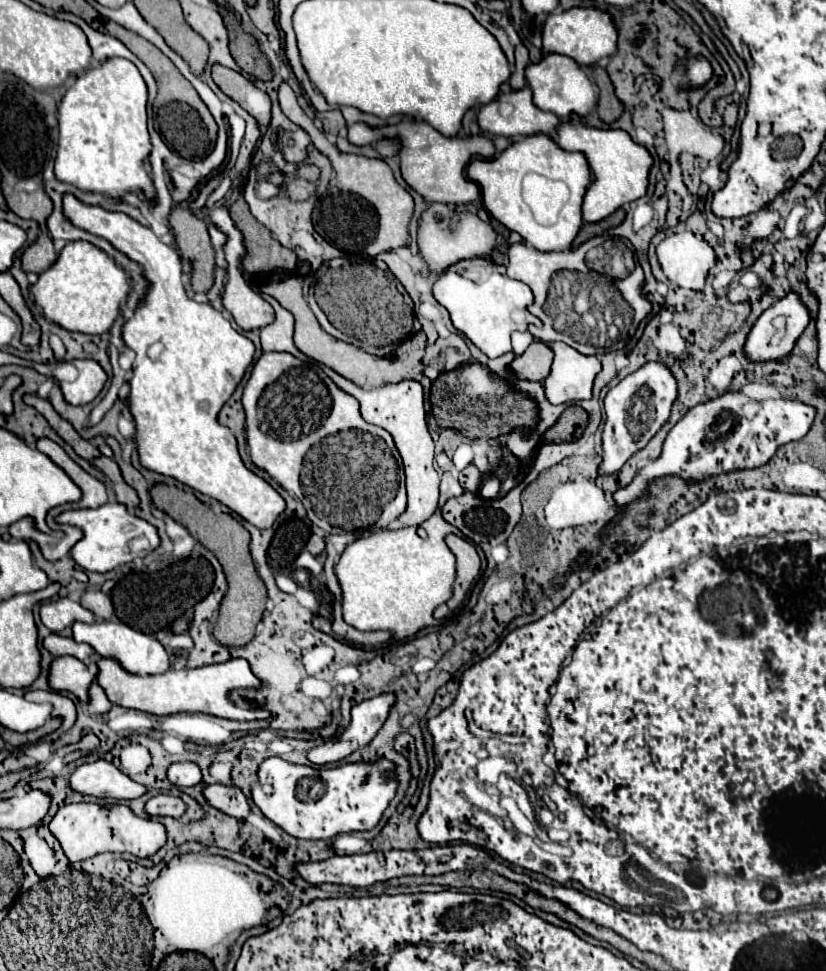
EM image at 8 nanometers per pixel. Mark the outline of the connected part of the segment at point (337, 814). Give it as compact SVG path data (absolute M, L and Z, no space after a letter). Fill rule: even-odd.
M269 757L259 767L259 781L253 785L253 801L265 817L299 839L329 839L349 831L371 831L377 827L387 805L397 793L399 783L393 771L395 763L387 759L315 769L283 761L281 757ZM305 779L311 793L301 793L299 797L297 785Z

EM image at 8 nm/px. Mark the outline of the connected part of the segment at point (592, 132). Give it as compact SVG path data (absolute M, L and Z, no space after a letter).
M571 117L557 127L557 145L565 151L579 151L587 157L589 167L593 171L593 183L587 189L583 201L583 219L587 223L597 223L611 213L615 213L625 203L631 203L645 195L647 191L647 175L653 165L649 151L637 145L625 131L621 129L595 129L585 125L579 117Z

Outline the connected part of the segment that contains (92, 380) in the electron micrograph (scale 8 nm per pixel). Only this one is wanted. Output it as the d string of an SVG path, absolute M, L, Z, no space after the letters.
M75 359L73 365L79 369L79 377L69 385L61 385L63 395L73 405L91 403L103 389L107 381L107 373L93 359Z

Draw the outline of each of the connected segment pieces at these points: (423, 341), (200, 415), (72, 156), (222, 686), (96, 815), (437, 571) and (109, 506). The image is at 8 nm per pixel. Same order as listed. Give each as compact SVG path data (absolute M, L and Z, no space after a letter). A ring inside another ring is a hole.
M291 277L291 279L285 279L285 281L271 281L267 285L261 287L263 293L271 295L273 299L277 299L293 317L295 317L295 345L301 353L305 353L307 357L331 367L333 371L337 371L339 375L351 379L353 383L357 383L359 387L363 389L373 389L373 387L381 387L381 385L387 385L387 383L399 383L403 379L417 379L423 383L423 389L425 389L425 411L431 413L431 403L429 403L429 387L431 387L431 381L423 375L423 353L425 353L425 345L427 345L427 337L423 331L417 331L417 335L413 333L409 339L403 341L403 345L395 351L393 357L377 357L377 355L371 355L351 343L345 343L329 333L323 331L323 327L319 325L315 313L311 311L311 307L307 305L305 297L303 297L303 291L301 291L301 283L299 279Z
M71 193L63 195L63 211L73 225L107 239L113 247L141 263L151 285L145 301L123 327L125 345L137 353L129 381L129 409L137 423L135 441L141 465L175 477L191 489L221 501L255 527L269 529L283 513L285 501L263 477L243 465L233 431L217 421L221 407L251 365L255 345L237 333L209 303L197 303L187 295L181 281L183 261L179 251L161 243L151 229L125 213L83 205ZM157 341L165 345L165 351L159 361L153 361L147 357L147 349Z
M109 59L99 69L91 69L77 77L59 103L59 149L55 159L55 177L71 183L81 191L103 193L115 201L129 193L143 193L145 201L155 201L153 179L147 171L151 151L147 131L147 85L137 67L127 59Z
M99 659L97 683L105 689L107 697L121 707L139 709L153 715L171 715L171 713L209 713L223 719L235 721L253 721L267 719L271 713L267 709L241 709L231 699L229 693L235 689L261 689L261 681L253 675L245 659L231 659L217 665L205 665L199 669L169 669L161 675L133 675L125 671L117 659Z
M71 803L57 811L49 825L51 833L59 839L69 861L83 861L97 853L117 851L131 853L135 857L151 857L167 843L165 825L153 819L137 817L125 805L99 805L99 803Z
M437 509L425 521L425 537L417 535L415 527L403 527L397 531L375 531L367 537L355 539L341 553L339 563L335 565L335 575L343 591L343 619L359 631L391 631L395 639L405 639L415 635L423 627L437 625L433 619L435 607L445 603L453 591L455 581L455 559L449 547L445 545L445 535L461 535L457 527L447 523Z
M105 503L97 509L77 509L77 511L65 511L57 517L57 523L69 523L75 525L83 531L83 539L71 549L71 557L75 563L85 569L85 571L95 571L95 573L107 573L123 563L133 561L135 557L145 557L149 551L159 547L159 535L157 529L147 523L145 519L133 515L127 511L125 505L121 503ZM145 537L149 541L149 549L145 551L131 551L131 539Z

